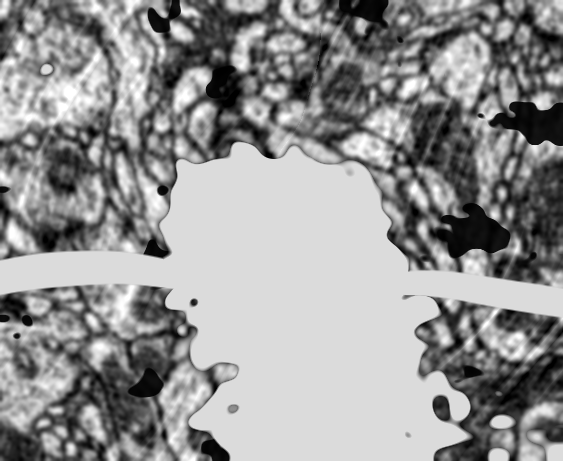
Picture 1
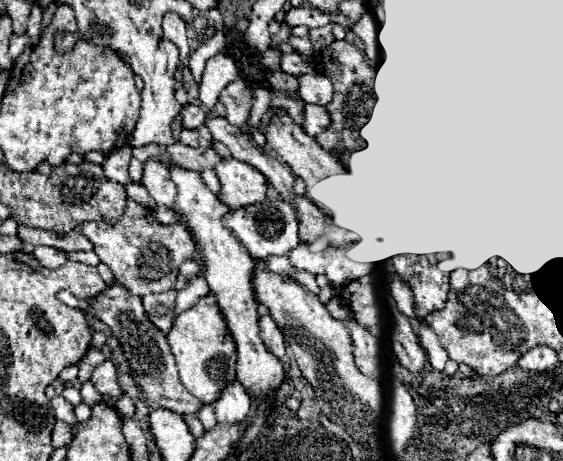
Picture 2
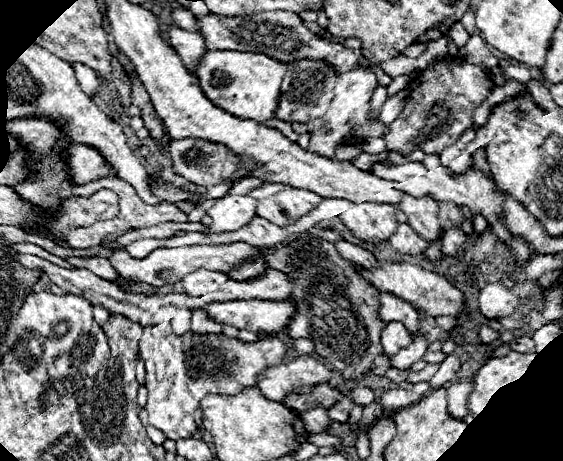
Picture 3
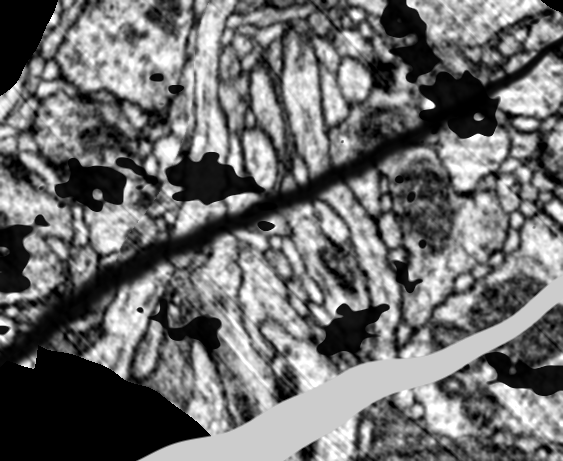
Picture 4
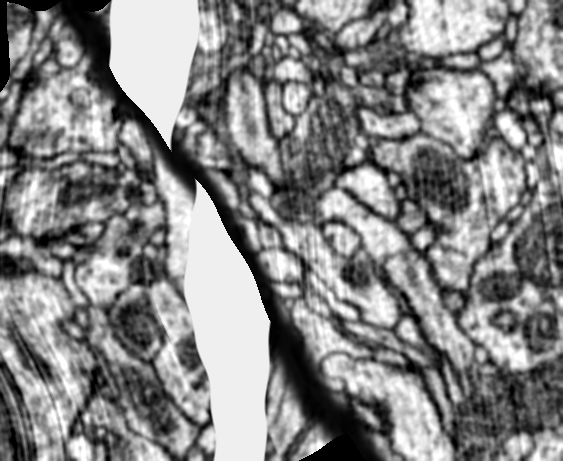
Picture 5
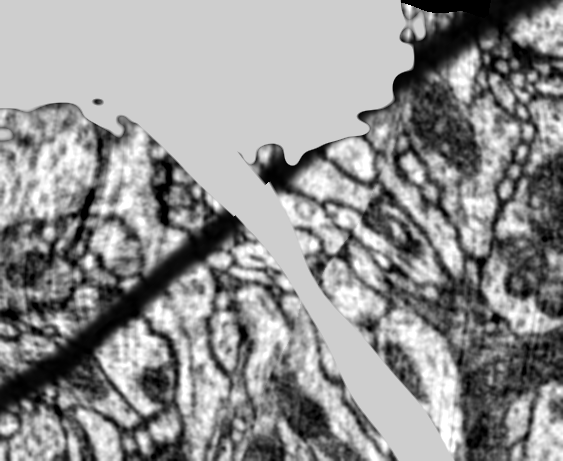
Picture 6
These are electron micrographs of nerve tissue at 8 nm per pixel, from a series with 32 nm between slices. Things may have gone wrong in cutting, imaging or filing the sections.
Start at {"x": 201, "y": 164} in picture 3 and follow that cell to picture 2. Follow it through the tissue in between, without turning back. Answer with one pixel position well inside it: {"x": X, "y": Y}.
{"x": 272, "y": 334}

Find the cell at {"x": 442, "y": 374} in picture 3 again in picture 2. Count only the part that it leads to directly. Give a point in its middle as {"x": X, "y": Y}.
{"x": 309, "y": 17}

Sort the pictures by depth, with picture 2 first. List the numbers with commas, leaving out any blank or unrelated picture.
2, 1, 6, 4, 5, 3

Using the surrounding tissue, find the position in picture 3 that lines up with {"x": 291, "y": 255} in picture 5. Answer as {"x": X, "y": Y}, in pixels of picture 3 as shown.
{"x": 225, "y": 236}

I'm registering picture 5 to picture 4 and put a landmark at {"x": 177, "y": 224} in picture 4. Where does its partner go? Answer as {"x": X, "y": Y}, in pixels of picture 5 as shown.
{"x": 168, "y": 244}

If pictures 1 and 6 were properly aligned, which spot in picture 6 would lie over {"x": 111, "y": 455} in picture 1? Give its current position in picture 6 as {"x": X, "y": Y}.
{"x": 61, "y": 402}

